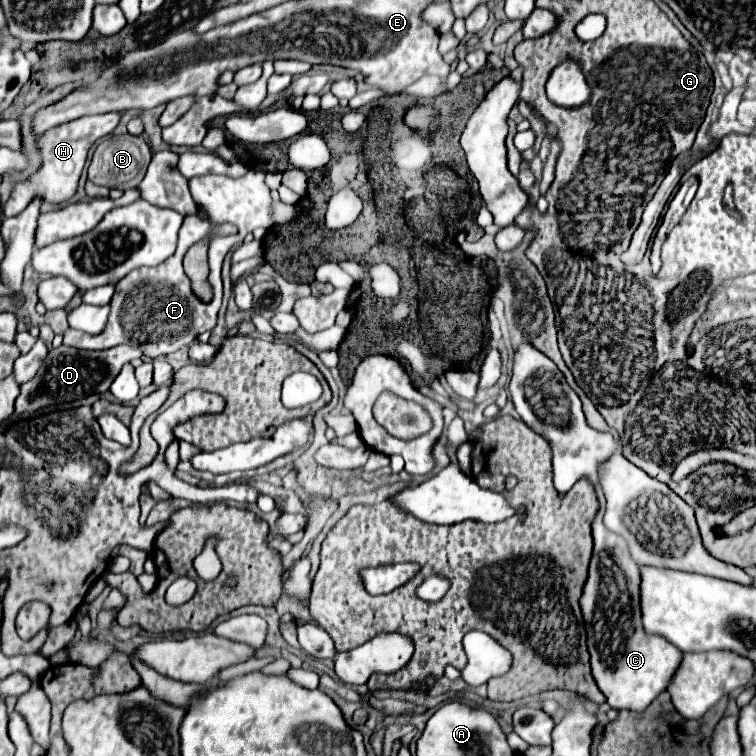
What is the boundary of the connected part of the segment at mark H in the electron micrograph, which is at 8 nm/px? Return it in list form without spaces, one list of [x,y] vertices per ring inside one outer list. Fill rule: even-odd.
[[[107,112],[107,114],[97,114],[97,116],[83,116],[83,118],[77,118],[77,120],[71,120],[67,124],[47,130],[39,138],[43,166],[29,180],[15,186],[15,190],[11,192],[9,200],[3,206],[5,216],[11,218],[11,216],[23,212],[27,208],[27,204],[31,202],[31,198],[41,198],[41,200],[55,202],[55,204],[69,200],[77,192],[77,182],[79,182],[81,170],[85,166],[89,148],[93,146],[95,140],[111,134],[113,128],[119,124],[119,118],[121,118],[119,112]]]

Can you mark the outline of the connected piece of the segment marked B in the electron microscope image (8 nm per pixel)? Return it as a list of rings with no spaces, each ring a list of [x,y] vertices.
[[[113,136],[103,140],[93,154],[93,160],[89,164],[89,180],[99,184],[99,186],[109,186],[109,188],[135,188],[143,176],[145,170],[149,166],[151,160],[151,150],[147,146],[147,142],[141,136]]]

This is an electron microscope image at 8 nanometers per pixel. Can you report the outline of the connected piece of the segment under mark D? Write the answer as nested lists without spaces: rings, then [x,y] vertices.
[[[121,344],[121,346],[115,346],[111,350],[101,350],[101,352],[77,350],[77,348],[69,348],[69,346],[51,348],[41,370],[35,374],[35,378],[21,384],[21,394],[15,402],[15,410],[19,416],[29,418],[35,410],[39,410],[43,406],[79,400],[79,398],[85,398],[85,396],[95,394],[95,392],[103,394],[109,390],[111,382],[117,378],[121,368],[127,362],[137,360],[141,356],[143,356],[143,352],[135,346],[129,346],[129,344]]]

